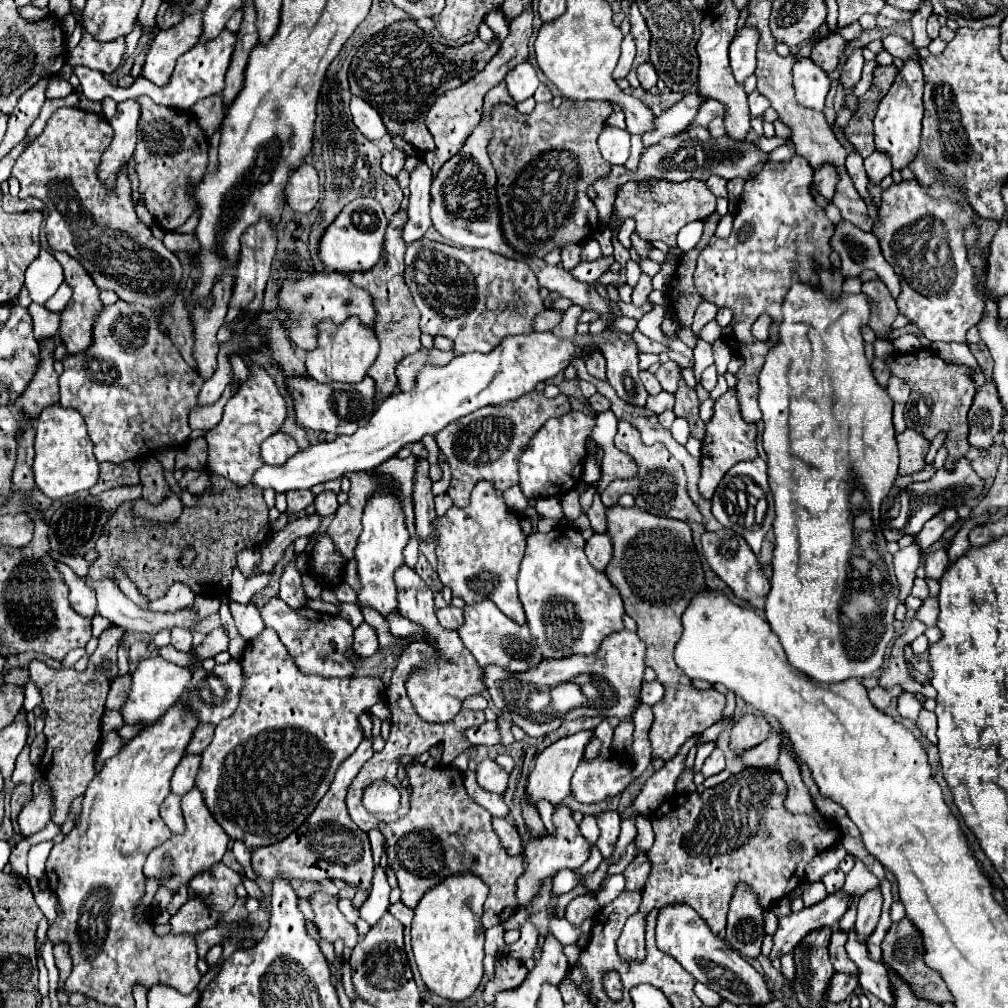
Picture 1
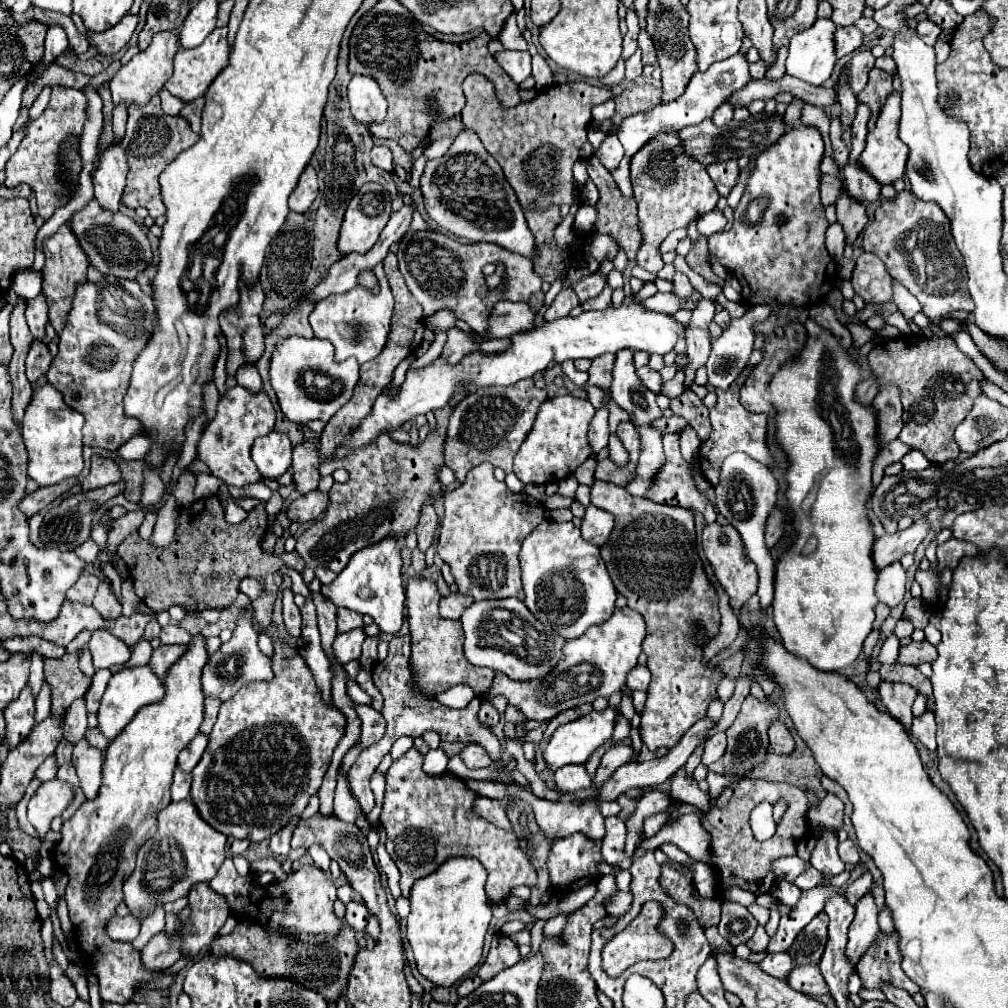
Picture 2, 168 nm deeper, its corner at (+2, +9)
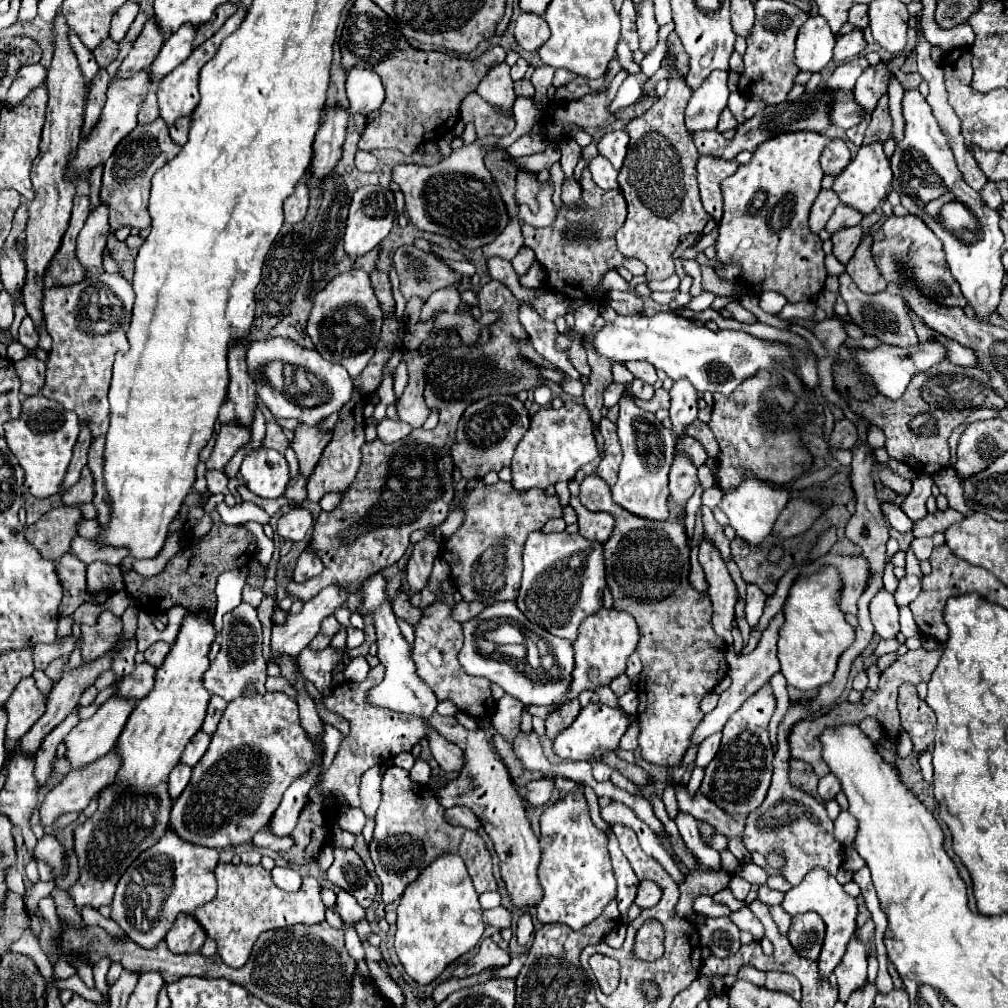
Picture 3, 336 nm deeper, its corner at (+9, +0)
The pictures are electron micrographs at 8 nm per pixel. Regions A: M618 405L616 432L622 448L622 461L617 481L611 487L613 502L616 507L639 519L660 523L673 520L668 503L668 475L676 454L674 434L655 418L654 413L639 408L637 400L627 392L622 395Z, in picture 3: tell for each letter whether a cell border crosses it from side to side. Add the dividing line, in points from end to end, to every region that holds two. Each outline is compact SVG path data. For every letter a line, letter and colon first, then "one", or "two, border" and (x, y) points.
A: one

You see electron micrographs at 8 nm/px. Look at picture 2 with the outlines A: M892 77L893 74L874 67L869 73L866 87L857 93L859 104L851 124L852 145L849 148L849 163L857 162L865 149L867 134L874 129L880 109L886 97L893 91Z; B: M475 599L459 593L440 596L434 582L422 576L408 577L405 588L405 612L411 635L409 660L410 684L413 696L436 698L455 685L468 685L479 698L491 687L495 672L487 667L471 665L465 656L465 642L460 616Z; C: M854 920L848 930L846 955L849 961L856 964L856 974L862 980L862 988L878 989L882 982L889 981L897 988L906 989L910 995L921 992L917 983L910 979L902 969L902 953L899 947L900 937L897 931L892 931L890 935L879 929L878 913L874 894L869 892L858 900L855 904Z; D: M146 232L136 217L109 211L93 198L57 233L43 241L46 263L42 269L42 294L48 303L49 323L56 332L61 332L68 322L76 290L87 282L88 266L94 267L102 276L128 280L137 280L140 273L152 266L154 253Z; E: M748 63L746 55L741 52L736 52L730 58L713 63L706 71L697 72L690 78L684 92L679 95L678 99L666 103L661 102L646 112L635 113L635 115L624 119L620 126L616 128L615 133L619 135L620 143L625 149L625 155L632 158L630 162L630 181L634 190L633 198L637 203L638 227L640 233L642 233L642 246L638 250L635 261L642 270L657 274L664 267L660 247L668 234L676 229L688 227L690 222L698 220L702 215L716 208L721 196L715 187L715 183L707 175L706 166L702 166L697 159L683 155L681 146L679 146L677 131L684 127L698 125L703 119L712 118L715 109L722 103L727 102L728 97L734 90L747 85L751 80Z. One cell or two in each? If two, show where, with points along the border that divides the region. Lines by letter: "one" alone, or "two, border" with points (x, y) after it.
A: two, border (859, 104), (863, 103), (868, 108), (866, 129), (869, 132)
B: two, border (441, 596), (438, 602), (438, 613), (443, 618), (459, 620)
C: two, border (880, 929), (856, 961), (856, 964)
D: two, border (67, 224), (79, 245), (90, 265)
E: two, border (676, 132), (673, 129), (668, 129), (664, 133), (660, 133), (631, 157)

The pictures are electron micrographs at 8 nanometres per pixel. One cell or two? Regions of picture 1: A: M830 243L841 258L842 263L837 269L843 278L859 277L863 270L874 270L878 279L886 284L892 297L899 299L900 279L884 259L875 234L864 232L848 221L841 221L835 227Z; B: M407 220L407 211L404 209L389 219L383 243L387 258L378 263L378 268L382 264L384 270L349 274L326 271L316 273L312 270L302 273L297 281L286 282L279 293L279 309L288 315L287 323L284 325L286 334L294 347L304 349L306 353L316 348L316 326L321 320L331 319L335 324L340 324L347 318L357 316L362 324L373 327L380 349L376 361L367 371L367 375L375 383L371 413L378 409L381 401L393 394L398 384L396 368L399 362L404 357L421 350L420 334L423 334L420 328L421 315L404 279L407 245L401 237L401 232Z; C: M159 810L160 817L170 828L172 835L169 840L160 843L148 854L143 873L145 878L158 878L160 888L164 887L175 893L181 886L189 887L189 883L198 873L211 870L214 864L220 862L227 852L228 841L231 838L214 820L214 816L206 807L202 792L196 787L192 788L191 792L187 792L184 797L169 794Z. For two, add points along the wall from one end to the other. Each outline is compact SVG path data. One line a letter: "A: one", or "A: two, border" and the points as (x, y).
A: one
B: two, border (348, 274), (349, 279), (363, 288), (371, 297), (372, 307), (375, 311), (373, 327)
C: two, border (181, 797), (180, 806), (184, 826), (181, 832), (172, 833)

